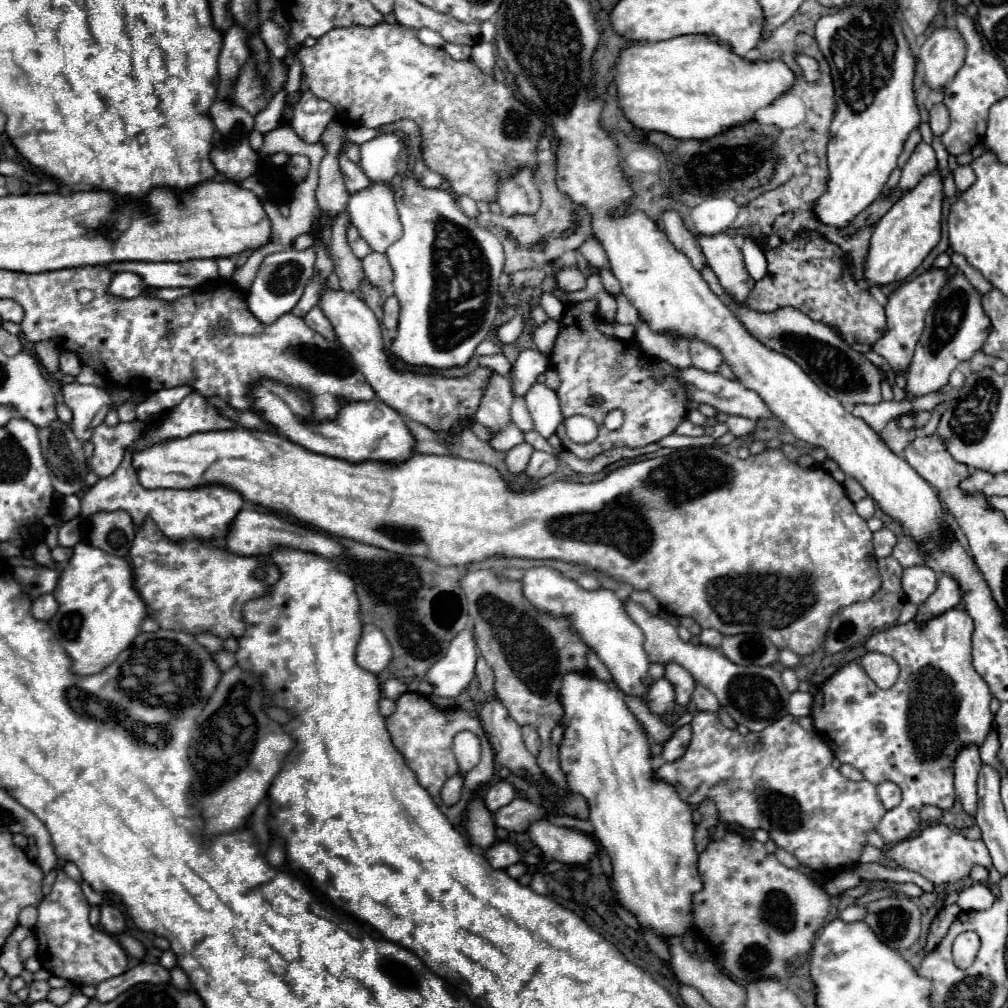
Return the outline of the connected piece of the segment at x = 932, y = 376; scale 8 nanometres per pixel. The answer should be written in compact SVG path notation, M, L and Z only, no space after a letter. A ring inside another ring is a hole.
M954 273L948 283L942 287L938 301L926 313L926 327L916 345L914 359L906 371L906 393L908 395L928 395L938 391L948 383L950 373L956 369L960 361L970 359L978 349L982 349L990 321L980 305L980 291L976 291L964 273Z

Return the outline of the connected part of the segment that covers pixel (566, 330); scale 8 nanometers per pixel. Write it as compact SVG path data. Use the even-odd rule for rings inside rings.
M596 299L578 301L572 303L572 307L566 305L566 311L560 319L560 333L550 353L550 363L560 375L560 387L556 393L560 399L562 415L564 417L586 415L594 419L598 425L598 437L592 443L584 445L568 439L564 423L560 423L556 429L556 435L560 437L562 445L570 453L586 461L614 447L636 449L660 441L662 437L674 433L676 427L686 419L690 403L684 383L680 383L680 377L676 377L676 373L680 371L678 367L660 359L654 359L656 363L650 363L650 367L642 367L644 353L640 351L638 345L628 345L626 341L604 335L600 333L598 325L600 319ZM660 371L662 371L660 379L664 381L664 385L656 383L656 373ZM592 397L598 397L602 401L598 405L590 403ZM612 409L624 411L624 425L616 431L608 431L604 427L604 417Z

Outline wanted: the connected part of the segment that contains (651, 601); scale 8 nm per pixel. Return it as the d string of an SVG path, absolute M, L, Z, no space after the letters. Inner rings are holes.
M636 591L634 595L636 595L636 601L642 603L650 613L654 613L654 615L660 613L660 605L658 605L656 597L652 597L652 593L648 593L648 591Z

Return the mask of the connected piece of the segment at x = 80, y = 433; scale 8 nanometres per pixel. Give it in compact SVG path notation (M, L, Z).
M62 383L60 387L64 405L72 411L72 429L76 437L84 443L92 437L94 427L98 427L110 405L124 403L132 393L128 389L120 391L102 391L94 385L80 385L80 383Z

